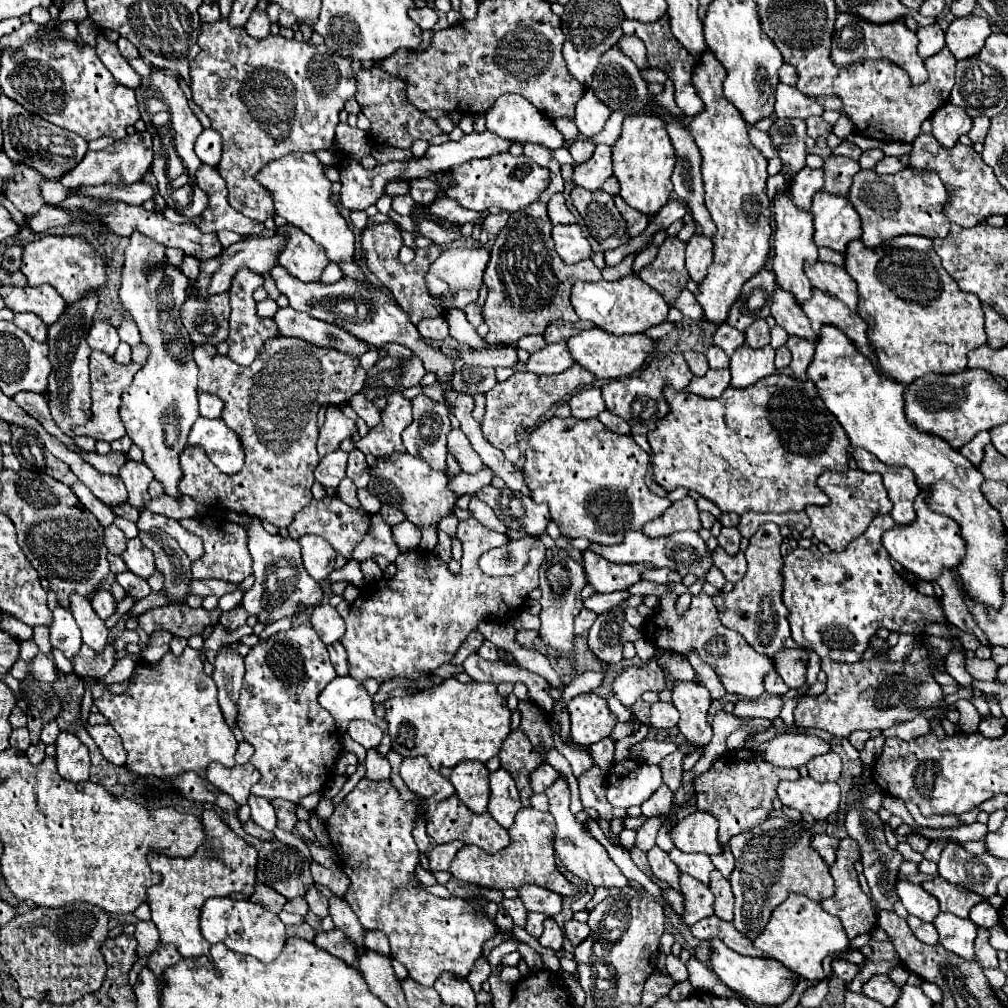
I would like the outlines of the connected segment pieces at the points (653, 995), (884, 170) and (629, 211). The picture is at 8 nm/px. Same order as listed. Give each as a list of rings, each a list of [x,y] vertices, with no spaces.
[[[659,970],[653,972],[653,976],[649,976],[649,980],[645,980],[645,988],[643,988],[643,996],[641,996],[641,1004],[645,1006],[653,1006],[659,998],[667,996],[669,990],[675,986],[675,982],[669,976],[663,976]]]
[[[887,156],[881,164],[875,166],[875,170],[877,170],[879,174],[891,174],[891,172],[899,172],[899,170],[903,170],[903,168],[905,168],[905,164],[901,162],[901,158],[895,158],[895,156]]]
[[[615,196],[615,206],[621,212],[623,220],[627,222],[627,234],[629,236],[639,236],[647,228],[649,218],[645,214],[641,214],[641,212],[633,210],[631,206],[627,206],[625,200],[621,200],[621,196]]]

